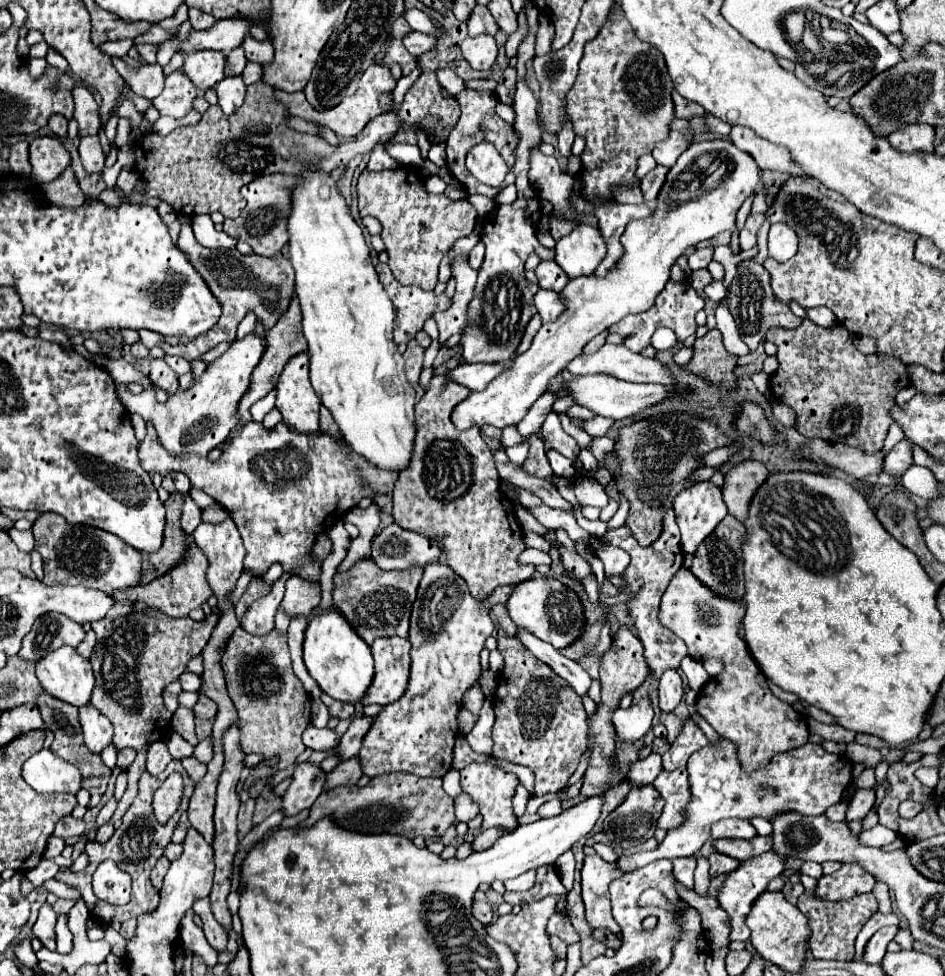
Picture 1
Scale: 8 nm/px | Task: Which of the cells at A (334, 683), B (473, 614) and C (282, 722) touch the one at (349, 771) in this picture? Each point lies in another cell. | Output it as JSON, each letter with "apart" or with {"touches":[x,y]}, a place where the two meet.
{"A":"apart","B":{"touches":[359,765]},"C":"apart"}

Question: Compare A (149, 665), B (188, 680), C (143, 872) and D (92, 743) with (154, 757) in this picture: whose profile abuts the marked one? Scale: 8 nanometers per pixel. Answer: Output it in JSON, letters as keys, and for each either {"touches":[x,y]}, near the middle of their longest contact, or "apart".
{"A":{"touches":[146,756]},"B":"apart","C":{"touches":[160,773]},"D":"apart"}

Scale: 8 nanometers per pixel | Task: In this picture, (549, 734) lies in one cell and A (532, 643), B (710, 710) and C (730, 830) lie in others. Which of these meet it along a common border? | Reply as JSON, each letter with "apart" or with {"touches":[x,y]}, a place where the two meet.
{"A":{"touches":[548,666]},"B":"apart","C":"apart"}

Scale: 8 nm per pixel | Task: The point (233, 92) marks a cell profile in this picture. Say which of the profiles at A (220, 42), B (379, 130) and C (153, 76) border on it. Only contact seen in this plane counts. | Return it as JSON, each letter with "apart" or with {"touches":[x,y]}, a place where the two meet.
{"A":"apart","B":{"touches":[237,108]},"C":"apart"}

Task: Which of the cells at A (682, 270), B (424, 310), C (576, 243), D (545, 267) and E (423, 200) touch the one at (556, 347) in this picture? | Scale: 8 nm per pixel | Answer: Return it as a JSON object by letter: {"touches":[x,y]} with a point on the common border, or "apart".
{"A":{"touches":[673,265]},"B":"apart","C":{"touches":[582,275]},"D":{"touches":[565,286]},"E":"apart"}

